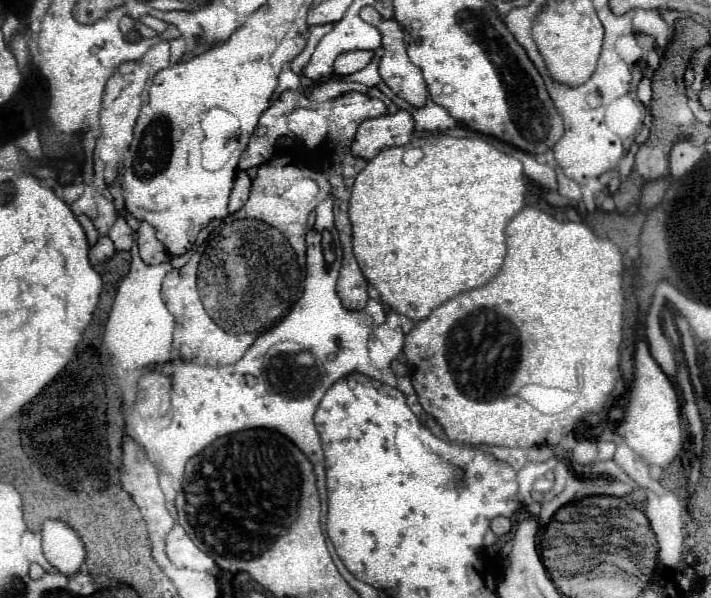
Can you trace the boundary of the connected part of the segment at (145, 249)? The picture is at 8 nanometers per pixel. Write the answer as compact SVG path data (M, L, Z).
M140 222L136 242L140 248L140 256L146 264L162 264L168 260L164 244L156 238L156 230L148 222Z

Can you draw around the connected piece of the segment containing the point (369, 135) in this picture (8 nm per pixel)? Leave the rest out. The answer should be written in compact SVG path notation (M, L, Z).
M398 110L396 114L384 114L368 118L358 126L352 142L352 154L358 158L374 158L384 146L404 146L410 142L414 132L412 114Z

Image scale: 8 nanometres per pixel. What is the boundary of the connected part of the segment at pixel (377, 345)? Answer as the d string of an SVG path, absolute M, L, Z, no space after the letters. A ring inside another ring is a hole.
M386 324L374 326L372 340L370 340L370 364L378 370L390 366L390 362L402 352L404 348L404 332L402 328L390 328Z

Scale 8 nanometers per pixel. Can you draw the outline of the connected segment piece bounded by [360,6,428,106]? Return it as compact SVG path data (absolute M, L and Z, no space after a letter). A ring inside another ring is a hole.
M364 6L360 10L360 16L364 14L366 22L372 22L380 34L382 34L382 56L380 56L380 76L384 80L384 84L396 94L400 96L402 100L406 100L408 104L412 106L424 106L426 100L428 100L428 90L426 90L426 84L424 84L424 78L422 78L422 70L418 66L414 66L406 54L406 48L404 48L404 32L400 28L400 24L394 20L394 18L382 18L372 6Z

